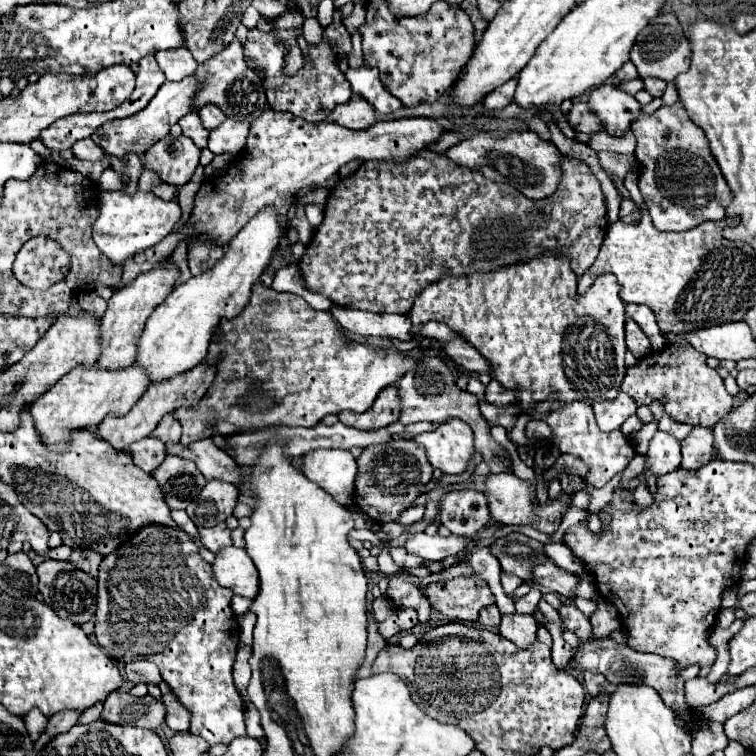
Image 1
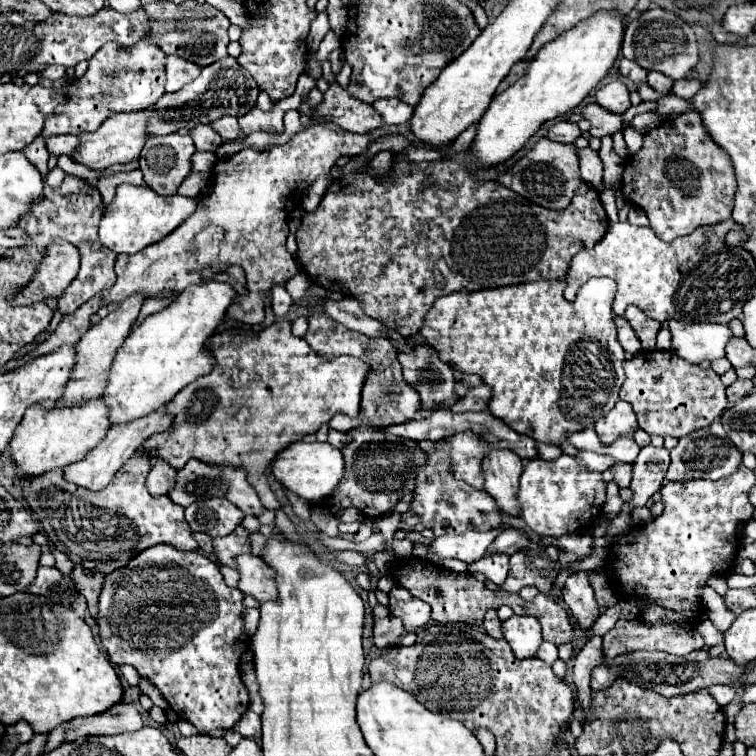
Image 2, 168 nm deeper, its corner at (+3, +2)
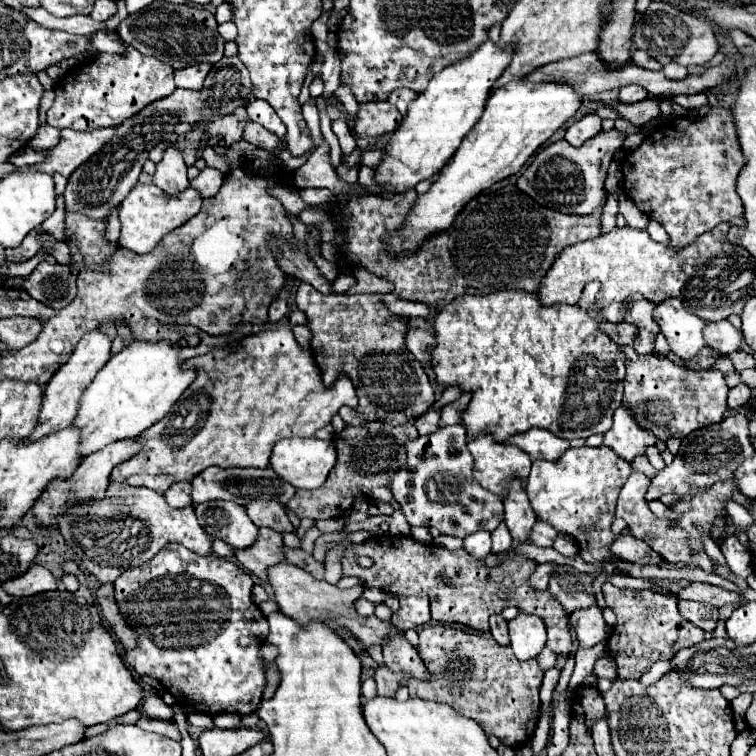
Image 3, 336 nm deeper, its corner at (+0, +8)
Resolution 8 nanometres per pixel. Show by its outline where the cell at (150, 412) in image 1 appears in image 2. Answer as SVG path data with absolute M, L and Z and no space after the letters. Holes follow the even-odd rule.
M159 408L157 412L153 412L145 418L139 418L127 426L111 426L107 436L81 462L75 462L75 464L63 468L63 478L67 478L67 482L73 482L73 484L83 486L83 488L93 490L93 492L103 490L113 480L117 470L123 466L123 462L135 454L135 450L143 444L143 440L147 440L153 434L169 430L171 424L173 424L173 418L165 412L165 408Z

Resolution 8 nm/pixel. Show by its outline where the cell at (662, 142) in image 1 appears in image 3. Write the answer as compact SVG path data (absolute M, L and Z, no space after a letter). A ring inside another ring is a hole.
M718 108L700 120L676 118L670 126L654 130L650 136L646 136L644 142L622 162L624 192L648 218L664 226L672 248L682 248L682 244L696 240L696 236L712 230L720 222L730 222L732 218L744 214L740 196L736 194L736 178L742 166L744 156L736 140L732 116L726 108Z

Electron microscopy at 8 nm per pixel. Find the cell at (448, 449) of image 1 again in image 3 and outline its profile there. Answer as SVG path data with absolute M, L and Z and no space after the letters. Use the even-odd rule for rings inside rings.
M484 434L470 440L468 450L474 458L474 480L482 488L502 496L508 478L520 476L526 482L532 460L520 448L498 444L490 434Z

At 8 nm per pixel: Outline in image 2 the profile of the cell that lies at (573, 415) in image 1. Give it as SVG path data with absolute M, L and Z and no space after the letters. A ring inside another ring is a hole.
M615 464L611 468L611 472L615 474L615 482L619 488L627 488L631 482L631 464Z

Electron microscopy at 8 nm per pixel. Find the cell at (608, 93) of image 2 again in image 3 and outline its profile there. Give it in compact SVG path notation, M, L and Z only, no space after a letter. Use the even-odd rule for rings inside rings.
M624 86L624 88L620 88L620 102L624 102L624 104L640 102L646 96L648 96L648 92L644 92L644 88L640 88L640 86Z

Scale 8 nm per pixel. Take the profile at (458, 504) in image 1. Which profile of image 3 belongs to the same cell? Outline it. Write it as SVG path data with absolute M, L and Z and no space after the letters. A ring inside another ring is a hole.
M462 424L444 426L414 442L406 442L406 452L408 462L406 468L392 478L392 494L402 506L410 526L434 526L440 534L464 538L478 530L492 532L502 522L502 498L480 488L480 484L472 480L472 456L466 448L466 430ZM428 480L434 480L438 486L440 500L436 502L430 502L426 496Z

